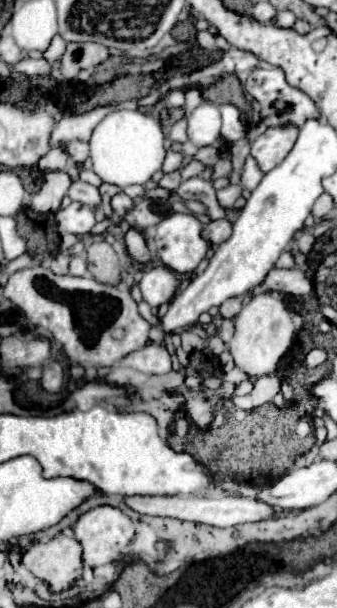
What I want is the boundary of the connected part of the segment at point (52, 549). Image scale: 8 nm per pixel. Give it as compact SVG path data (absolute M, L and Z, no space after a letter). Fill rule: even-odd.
M57 535L47 543L31 545L23 553L23 565L47 581L51 591L63 591L83 573L81 545L73 537Z

